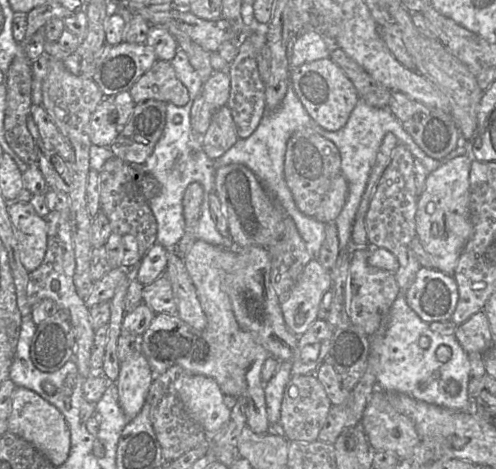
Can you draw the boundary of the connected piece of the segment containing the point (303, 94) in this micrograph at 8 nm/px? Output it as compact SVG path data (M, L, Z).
M320 59L291 68L290 88L311 118L327 131L337 131L348 121L360 97L345 72L332 60Z

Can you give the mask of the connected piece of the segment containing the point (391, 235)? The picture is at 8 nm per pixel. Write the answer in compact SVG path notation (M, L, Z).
M403 144L393 149L391 162L383 172L365 216L368 244L389 250L398 261L396 280L402 291L406 290L421 268L412 248L411 241L416 237L418 193L414 171L415 157Z

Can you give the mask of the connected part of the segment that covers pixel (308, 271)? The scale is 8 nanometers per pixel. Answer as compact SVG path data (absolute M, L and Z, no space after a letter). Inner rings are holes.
M312 259L290 291L280 296L281 311L291 332L300 336L319 319L322 298L331 284L330 270Z

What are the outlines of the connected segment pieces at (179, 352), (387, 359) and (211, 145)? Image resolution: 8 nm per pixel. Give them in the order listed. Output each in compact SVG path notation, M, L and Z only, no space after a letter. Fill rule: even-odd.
M195 240L191 249L184 256L182 256L182 258L183 258L185 267L187 269L187 272L188 272L188 274L189 274L189 276L193 282L193 285L195 287L196 294L197 294L198 299L200 300L200 304L201 304L201 307L203 309L203 312L205 314L206 326L203 330L197 330L197 329L191 327L186 322L184 322L183 320L181 320L179 318L179 316L175 313L174 314L168 314L168 313L155 314L149 327L144 332L144 334L140 337L141 352L145 356L146 360L148 361L150 369L153 372L153 375L155 375L155 376L165 373L168 369L178 369L180 374L200 375L200 376L205 376L205 377L213 379L219 385L222 392L225 395L231 396L232 398L236 399L239 397L245 397L247 399L247 406L246 406L246 412L245 412L246 425L252 431L259 433L259 434L271 433L272 432L271 431L271 424L270 424L269 419L268 419L267 406L266 406L266 401L265 401L265 391L264 391L266 382L263 381L262 375L261 375L264 363L266 362L266 360L268 359L270 354L267 350L265 350L265 348L263 346L261 346L259 343L257 343L255 341L253 336L247 330L240 327L240 325L238 324L238 322L235 318L230 300L229 300L227 294L224 292L224 289L223 289L224 274L226 272L231 271L232 261L233 261L234 256L235 256L235 254L233 252L229 251L227 248L217 247L217 246L211 245L205 241L202 241L202 240Z
M401 294L385 313L386 328L380 344L377 346L372 339L372 353L369 364L373 359L376 364L376 385L382 391L392 391L408 394L417 400L452 410L474 409L473 401L468 393L468 385L471 377L471 364L469 354L465 352L454 335L441 335L432 331L429 323L423 321L407 304ZM440 346L448 346L452 355L446 361L437 358L437 350Z
M228 107L217 110L206 133L201 137L202 148L213 160L224 155L240 138Z

